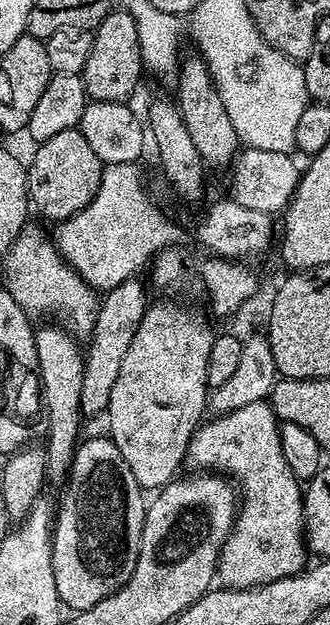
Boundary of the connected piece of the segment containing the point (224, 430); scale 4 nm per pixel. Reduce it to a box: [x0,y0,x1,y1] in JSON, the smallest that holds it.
[187,401,310,590]

